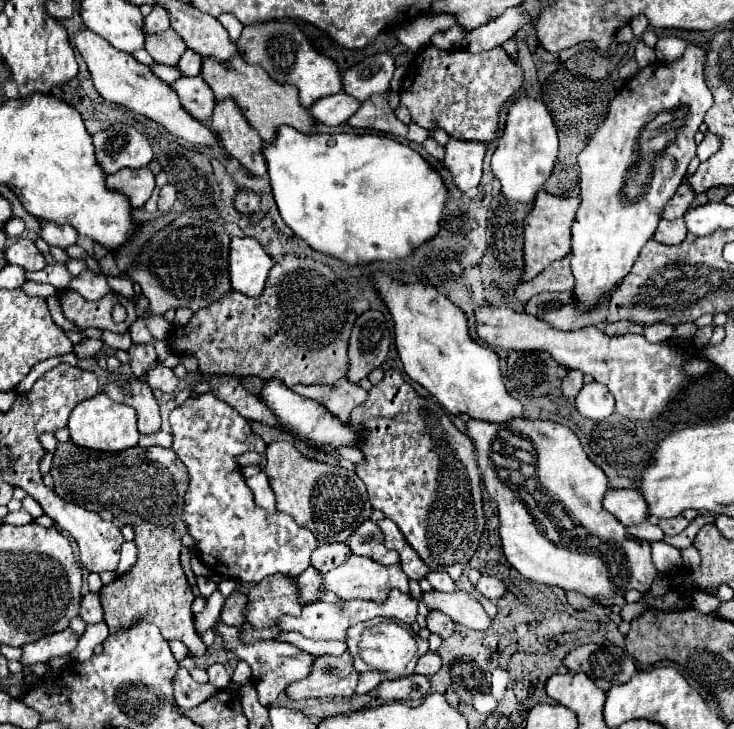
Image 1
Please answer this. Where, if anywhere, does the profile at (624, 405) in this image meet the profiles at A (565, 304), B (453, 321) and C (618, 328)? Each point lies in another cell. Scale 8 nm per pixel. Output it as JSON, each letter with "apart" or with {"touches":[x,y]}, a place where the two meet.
{"A":{"touches":[558,328]},"B":{"touches":[488,345]},"C":{"touches":[618,335]}}

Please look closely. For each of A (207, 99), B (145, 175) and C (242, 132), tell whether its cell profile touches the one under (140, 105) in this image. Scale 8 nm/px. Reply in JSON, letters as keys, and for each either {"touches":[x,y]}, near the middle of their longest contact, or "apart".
{"A":{"touches":[184,108]},"B":"apart","C":{"touches":[217,136]}}

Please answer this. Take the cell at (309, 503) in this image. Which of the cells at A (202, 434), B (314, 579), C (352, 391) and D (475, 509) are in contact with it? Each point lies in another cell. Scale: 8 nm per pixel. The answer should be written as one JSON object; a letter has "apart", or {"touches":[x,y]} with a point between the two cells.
{"A":{"touches":[299,524]},"B":"apart","C":"apart","D":{"touches":[365,488]}}

